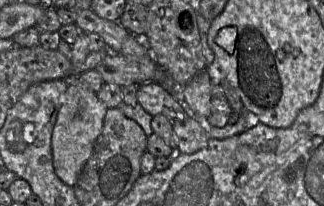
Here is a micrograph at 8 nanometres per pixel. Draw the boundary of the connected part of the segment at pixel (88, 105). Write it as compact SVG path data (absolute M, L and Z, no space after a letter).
M76 77L65 80L68 87L62 96L62 104L53 128L51 148L56 175L64 184L74 187L85 163L92 155L96 139L102 132L108 108L98 99L96 93L83 87Z

